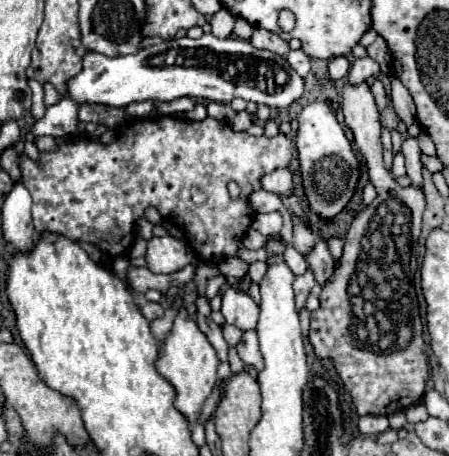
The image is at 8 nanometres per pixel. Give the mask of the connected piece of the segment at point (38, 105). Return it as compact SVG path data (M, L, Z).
M29 79L29 87L31 87L31 91L33 91L33 109L31 109L31 113L33 113L33 117L35 117L35 119L41 119L41 117L43 117L43 113L45 113L43 87L41 87L41 83L39 83L39 81L33 81L33 79Z

